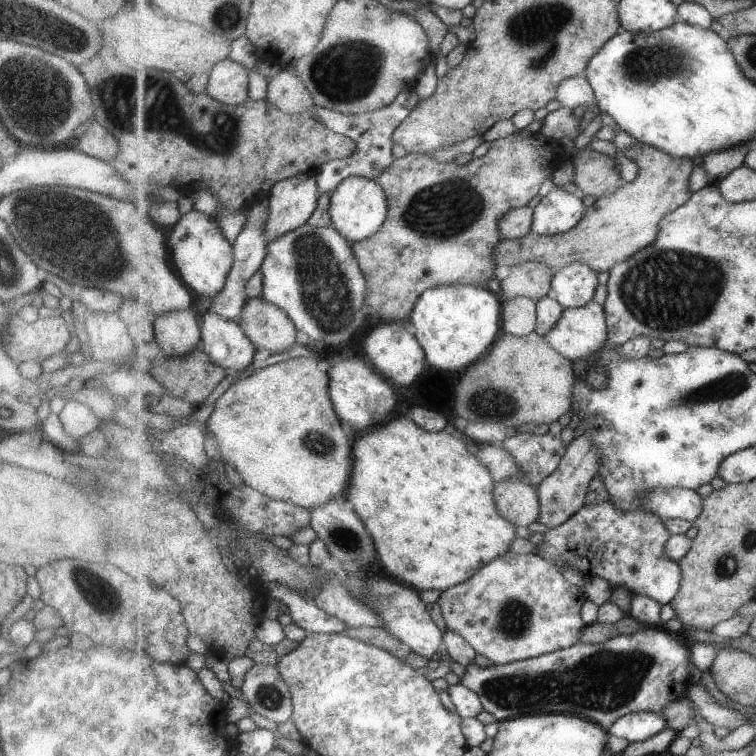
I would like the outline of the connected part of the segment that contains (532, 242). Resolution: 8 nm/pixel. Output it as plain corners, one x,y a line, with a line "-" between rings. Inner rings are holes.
637,142
631,150
622,150
621,154
627,154
631,160
635,160
638,165
637,176
621,188
618,188
613,194
598,198
588,208
587,216
575,228
563,234
539,235
529,232
527,236
517,239
502,239
498,247
495,248
495,266
506,265
510,268
518,267
519,264
526,262
544,262
556,270
567,266
575,261
588,264
595,272
607,272
615,267
617,263
631,258
635,252
651,246
661,232
661,220
670,212
683,206
692,197
694,191
689,188
689,178
693,168
698,164
694,158
679,158
671,156
669,152
663,152
661,148
655,148
650,144

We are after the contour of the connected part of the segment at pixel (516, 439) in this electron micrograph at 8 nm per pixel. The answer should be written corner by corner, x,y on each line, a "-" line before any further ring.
512,432
502,444
515,456
523,474
539,485
557,470
569,445
569,442
561,440
560,434
533,435
519,432

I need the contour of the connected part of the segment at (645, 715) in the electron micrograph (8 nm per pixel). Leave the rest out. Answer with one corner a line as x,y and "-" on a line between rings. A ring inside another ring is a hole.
634,712
629,713
620,718
611,726
609,732
620,738
625,738
629,743
635,741
643,741
652,736
664,734
668,731
667,717
664,717
658,712

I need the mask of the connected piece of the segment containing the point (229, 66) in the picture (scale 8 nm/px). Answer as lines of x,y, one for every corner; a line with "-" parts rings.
231,57
217,63
209,73
207,93
228,105
240,105
250,99
251,76
248,68

